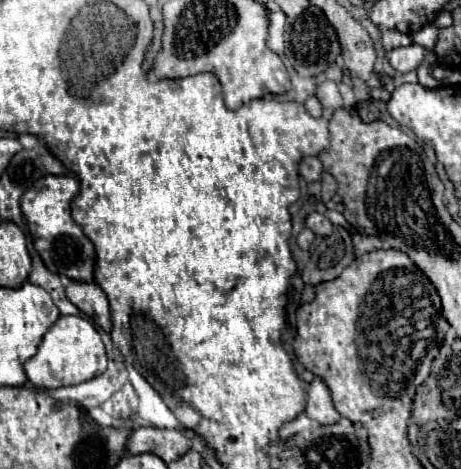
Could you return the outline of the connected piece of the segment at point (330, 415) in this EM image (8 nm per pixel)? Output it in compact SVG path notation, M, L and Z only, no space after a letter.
M315 377L311 383L309 383L309 397L307 397L307 409L305 409L307 417L323 423L323 425L329 425L329 423L335 423L339 421L339 413L337 409L333 407L333 401L331 401L331 393L325 385L325 381L321 377Z

